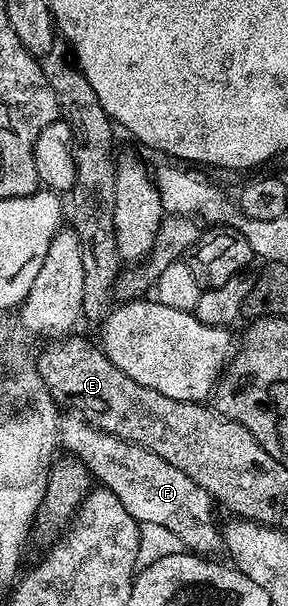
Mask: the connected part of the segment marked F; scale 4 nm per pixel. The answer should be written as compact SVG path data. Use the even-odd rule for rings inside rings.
M73 414L61 417L60 444L74 459L84 462L91 477L101 487L120 498L124 510L128 510L128 514L132 514L139 525L165 526L194 554L214 554L210 552L220 548L224 536L220 528L214 525L214 512L210 509L212 497L196 486L196 482L192 482L184 470L176 470L172 462L164 462L160 454L152 454L152 450L144 450L144 446L136 446L101 432L87 420L81 420Z

